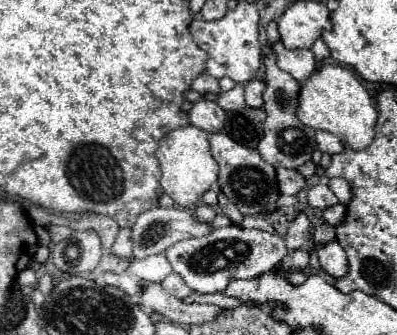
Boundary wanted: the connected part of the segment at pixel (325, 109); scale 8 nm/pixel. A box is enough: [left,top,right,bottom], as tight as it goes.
[298,64,378,150]

